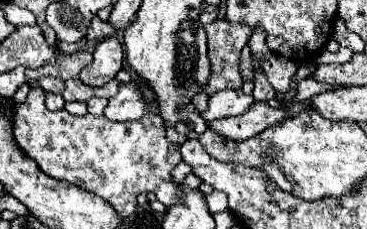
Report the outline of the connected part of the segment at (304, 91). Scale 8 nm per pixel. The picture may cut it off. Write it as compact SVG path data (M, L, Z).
M308 76L308 78L300 80L300 84L298 84L298 94L296 94L294 102L310 100L314 94L322 94L322 92L326 92L326 90L336 90L336 88L340 88L340 86L332 86L332 84L326 84L326 82L318 82L318 80L314 80L314 78Z

